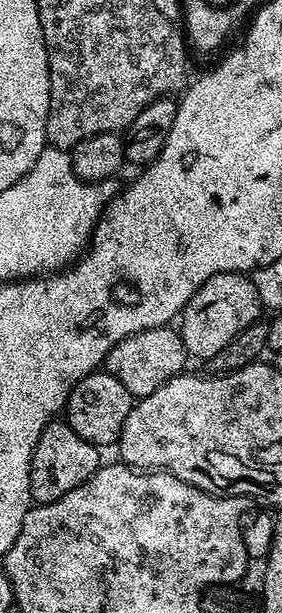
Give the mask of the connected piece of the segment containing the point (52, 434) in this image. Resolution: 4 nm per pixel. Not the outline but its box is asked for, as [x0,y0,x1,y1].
[30,420,100,506]

